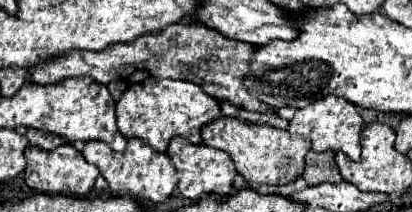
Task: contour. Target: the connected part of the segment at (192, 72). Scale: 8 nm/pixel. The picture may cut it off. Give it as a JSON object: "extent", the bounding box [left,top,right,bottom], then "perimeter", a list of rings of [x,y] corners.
{"extent":[30,23,274,113],"perimeter":[[[174,23],[168,25],[162,33],[154,33],[154,37],[138,37],[138,41],[132,41],[130,45],[110,45],[106,53],[70,53],[70,57],[50,61],[50,65],[42,65],[42,69],[30,69],[30,75],[32,81],[38,85],[60,83],[68,77],[80,77],[80,75],[88,75],[94,81],[108,85],[110,81],[128,79],[134,73],[134,69],[144,69],[150,73],[150,77],[156,79],[168,77],[168,79],[194,81],[202,85],[202,89],[210,97],[218,101],[228,101],[246,111],[274,113],[270,105],[258,101],[244,87],[244,81],[250,73],[250,59],[254,57],[256,49],[258,49],[256,45],[228,39],[220,31],[210,29],[202,23],[190,23],[190,25]]]}

